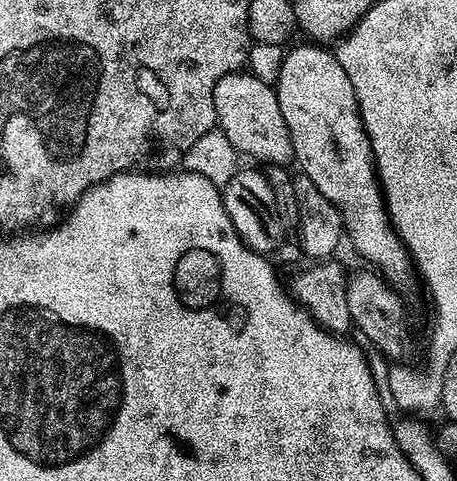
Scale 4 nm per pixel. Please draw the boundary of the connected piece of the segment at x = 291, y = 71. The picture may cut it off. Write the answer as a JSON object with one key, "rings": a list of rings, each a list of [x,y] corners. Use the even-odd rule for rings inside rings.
{"rings":[[[304,43],[286,52],[282,59],[282,69],[279,71],[275,84],[279,111],[283,111],[283,123],[287,123],[291,143],[293,144],[293,161],[300,172],[341,213],[345,220],[347,241],[353,244],[353,249],[362,257],[362,262],[368,263],[374,270],[380,271],[386,278],[401,277],[410,272],[409,255],[401,242],[401,238],[389,221],[389,213],[385,210],[385,199],[381,196],[381,187],[377,179],[377,170],[373,168],[373,152],[367,131],[363,127],[361,112],[355,99],[355,91],[351,87],[351,79],[347,79],[347,71],[339,63],[336,52],[321,43]]]}

